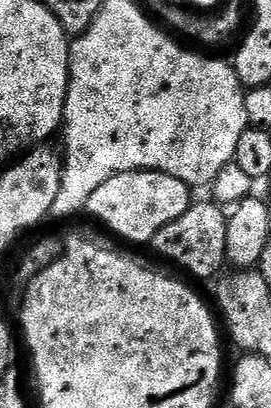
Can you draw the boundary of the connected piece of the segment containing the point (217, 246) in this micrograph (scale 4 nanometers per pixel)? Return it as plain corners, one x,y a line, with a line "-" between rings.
194,202
182,218
170,222
170,226
162,226
158,234
152,239
151,247
156,248
160,256
165,256
172,264
185,268
192,276
200,280
208,280
211,276
219,277
227,261
227,224
229,213
220,204
209,202
200,204

